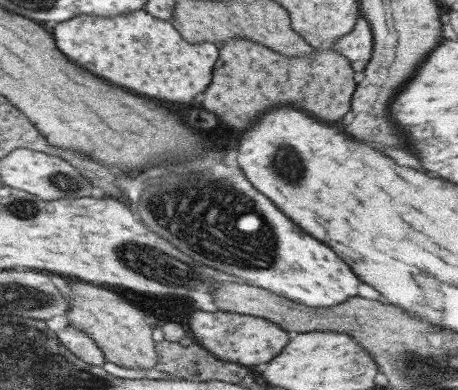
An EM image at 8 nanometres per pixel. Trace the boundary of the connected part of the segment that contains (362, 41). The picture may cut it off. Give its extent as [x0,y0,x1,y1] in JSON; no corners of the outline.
[330,18,374,72]

